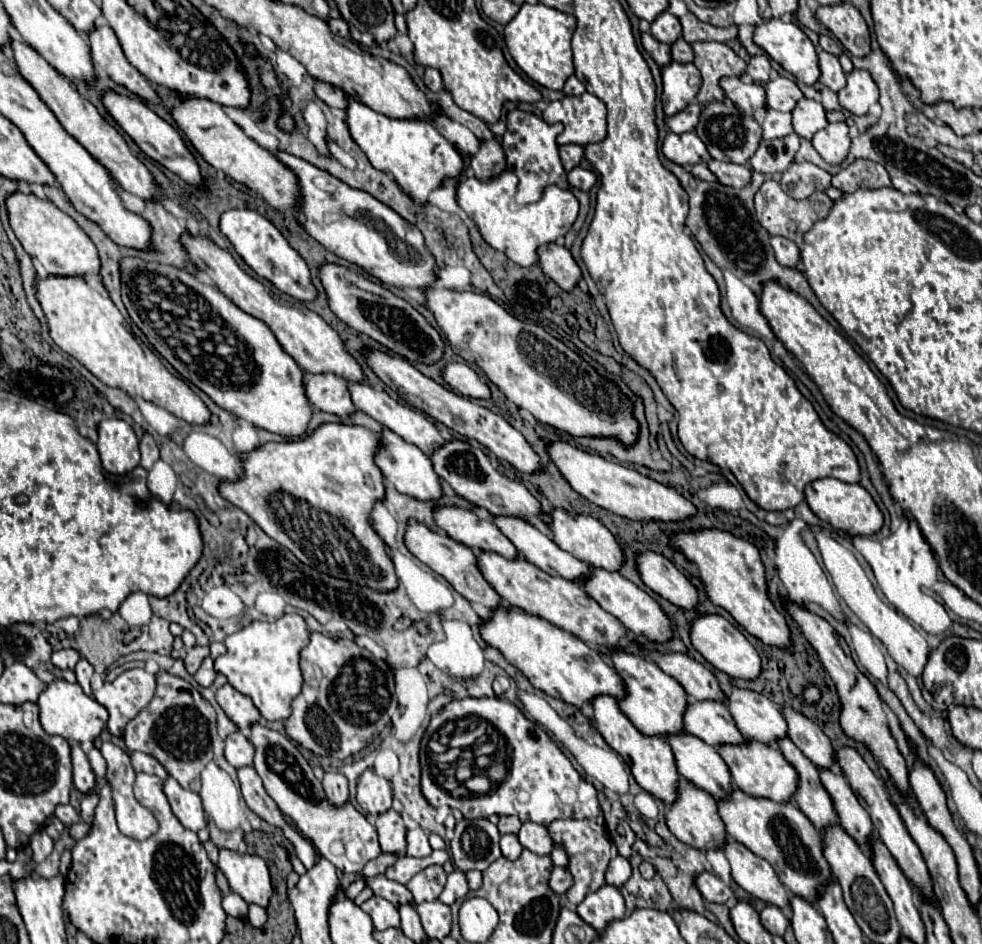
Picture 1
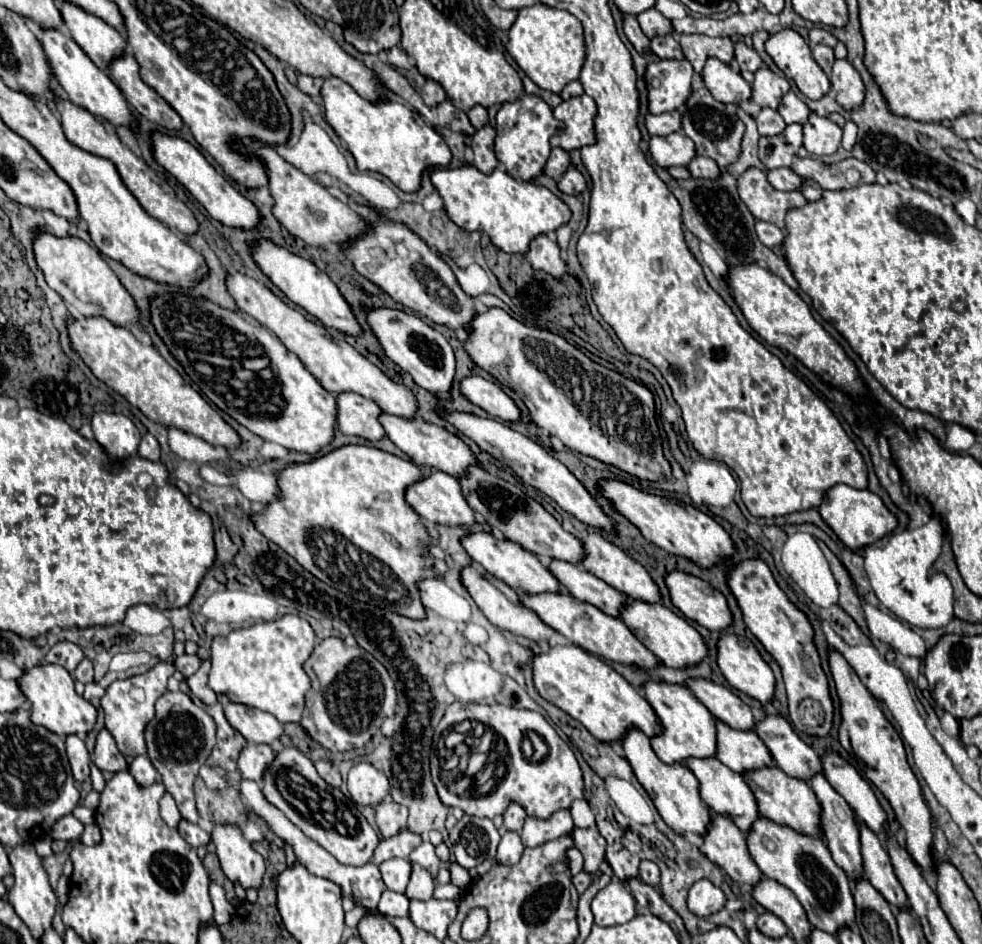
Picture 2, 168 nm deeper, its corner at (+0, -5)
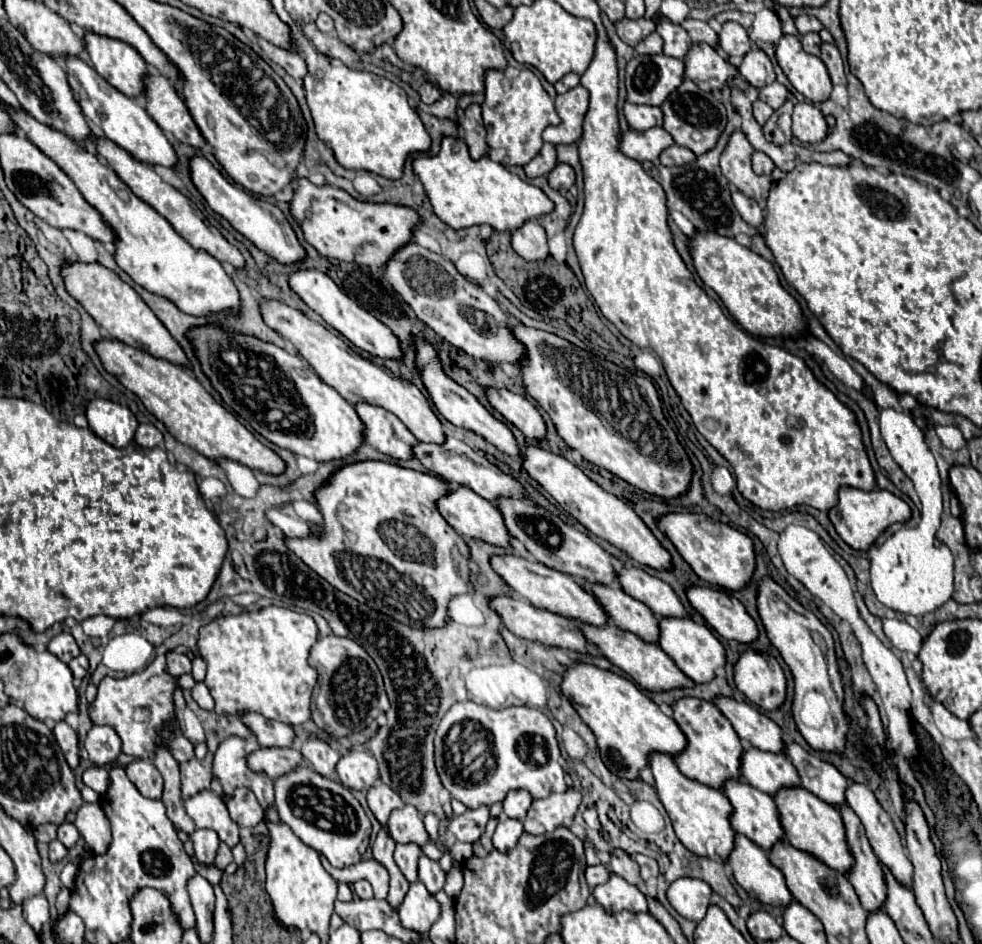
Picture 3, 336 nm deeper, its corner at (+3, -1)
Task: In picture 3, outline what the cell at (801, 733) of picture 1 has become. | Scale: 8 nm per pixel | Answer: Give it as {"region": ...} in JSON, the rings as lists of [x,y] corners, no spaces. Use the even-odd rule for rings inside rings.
{"region":[[[850,784],[850,790],[846,790],[846,800],[848,800],[848,806],[856,812],[856,816],[862,820],[864,828],[866,828],[866,836],[870,838],[870,844],[874,848],[874,852],[878,854],[880,862],[890,870],[890,874],[904,886],[904,888],[910,888],[912,886],[912,862],[908,860],[906,856],[906,850],[900,842],[900,836],[890,820],[890,816],[884,812],[884,808],[878,804],[878,800],[874,798],[872,790],[864,784]]]}

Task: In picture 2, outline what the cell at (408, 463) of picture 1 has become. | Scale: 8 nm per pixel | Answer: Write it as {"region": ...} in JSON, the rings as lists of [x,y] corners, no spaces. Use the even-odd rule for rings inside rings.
{"region":[[[431,470],[427,472],[421,480],[417,480],[415,484],[407,486],[405,490],[405,500],[407,504],[423,518],[427,520],[427,524],[447,524],[447,526],[471,526],[475,522],[473,510],[469,508],[469,504],[465,502],[459,482],[457,478],[439,472],[439,470]]]}

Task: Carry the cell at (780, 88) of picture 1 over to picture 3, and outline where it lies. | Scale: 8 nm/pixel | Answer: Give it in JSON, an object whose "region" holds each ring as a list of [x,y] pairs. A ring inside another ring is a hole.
{"region":[[[752,48],[748,54],[744,54],[742,64],[738,66],[738,72],[754,86],[754,88],[762,88],[770,82],[776,80],[774,74],[774,66],[770,62],[770,58],[766,56],[764,50],[760,48]]]}

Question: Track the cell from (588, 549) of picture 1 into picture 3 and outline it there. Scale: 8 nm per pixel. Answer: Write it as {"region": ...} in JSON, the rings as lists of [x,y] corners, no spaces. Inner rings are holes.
{"region":[[[628,568],[628,570],[620,570],[618,582],[622,584],[624,592],[644,602],[650,610],[654,610],[654,614],[662,618],[668,618],[668,616],[688,618],[688,612],[680,602],[680,598],[676,596],[676,592],[660,578],[650,576],[640,568]]]}

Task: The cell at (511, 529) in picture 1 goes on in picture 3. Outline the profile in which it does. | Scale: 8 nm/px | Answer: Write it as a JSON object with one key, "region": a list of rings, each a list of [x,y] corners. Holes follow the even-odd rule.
{"region":[[[594,584],[594,596],[608,612],[610,620],[624,632],[632,632],[648,644],[656,644],[660,638],[660,616],[656,616],[646,604],[638,602],[622,590],[620,584],[598,586]]]}

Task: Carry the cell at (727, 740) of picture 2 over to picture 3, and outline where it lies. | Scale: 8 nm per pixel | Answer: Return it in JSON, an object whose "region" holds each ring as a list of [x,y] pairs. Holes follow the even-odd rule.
{"region":[[[758,748],[744,752],[742,778],[768,796],[776,796],[780,788],[800,786],[798,770],[792,766],[788,756],[762,752]]]}

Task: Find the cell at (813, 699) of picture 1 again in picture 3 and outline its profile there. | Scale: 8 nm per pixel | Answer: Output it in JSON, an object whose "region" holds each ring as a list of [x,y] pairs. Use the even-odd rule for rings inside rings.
{"region":[[[764,578],[758,586],[758,612],[760,612],[760,618],[766,626],[770,642],[778,648],[784,662],[792,670],[794,690],[796,690],[792,708],[794,708],[794,720],[796,720],[800,734],[814,750],[842,754],[844,744],[846,744],[846,732],[850,728],[848,726],[850,720],[844,712],[844,684],[842,684],[842,676],[838,670],[838,662],[836,662],[836,654],[834,654],[834,638],[832,638],[830,630],[810,610],[806,610],[792,596],[788,596],[788,592],[782,586],[778,586],[772,578]],[[812,690],[824,694],[826,700],[830,702],[828,720],[820,730],[804,726],[800,722],[800,716],[798,716],[798,712],[802,708],[804,694],[812,692]]]}

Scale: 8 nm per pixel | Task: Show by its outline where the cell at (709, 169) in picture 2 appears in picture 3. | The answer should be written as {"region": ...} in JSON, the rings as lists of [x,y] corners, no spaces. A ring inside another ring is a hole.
{"region":[[[676,144],[668,146],[668,148],[662,150],[660,156],[658,156],[660,164],[664,164],[664,166],[684,166],[684,164],[692,162],[694,158],[696,158],[696,156],[694,156],[692,150],[686,150],[686,148],[676,146]]]}

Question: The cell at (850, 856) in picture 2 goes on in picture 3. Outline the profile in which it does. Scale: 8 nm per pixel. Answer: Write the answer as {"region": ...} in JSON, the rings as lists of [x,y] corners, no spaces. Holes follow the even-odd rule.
{"region":[[[842,806],[840,814],[842,814],[844,826],[846,826],[848,846],[856,860],[846,878],[850,880],[856,894],[860,896],[866,912],[876,912],[884,906],[886,894],[888,894],[882,864],[878,862],[878,856],[874,854],[874,850],[864,834],[864,826],[862,826],[860,818],[854,814],[854,810],[850,810],[850,806]]]}

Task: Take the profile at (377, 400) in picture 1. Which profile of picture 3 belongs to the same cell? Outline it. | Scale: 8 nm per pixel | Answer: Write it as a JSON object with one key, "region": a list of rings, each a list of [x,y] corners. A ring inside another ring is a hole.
{"region":[[[448,436],[442,446],[420,442],[418,446],[414,446],[414,454],[416,454],[416,458],[418,458],[430,472],[438,474],[444,482],[468,486],[470,490],[474,490],[476,494],[480,494],[482,498],[486,498],[486,500],[490,500],[490,502],[496,502],[498,496],[528,500],[526,490],[522,488],[520,482],[516,482],[512,476],[506,476],[502,470],[498,470],[494,464],[490,464],[484,456],[480,456],[476,450],[472,450],[468,444],[464,444],[464,442],[460,442],[460,440],[452,438],[452,436]]]}

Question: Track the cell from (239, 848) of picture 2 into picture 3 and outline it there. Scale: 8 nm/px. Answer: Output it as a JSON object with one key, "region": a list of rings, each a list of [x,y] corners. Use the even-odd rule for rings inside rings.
{"region":[[[202,790],[184,802],[188,816],[194,820],[196,828],[214,830],[222,842],[234,848],[240,840],[240,828],[230,820],[224,802],[210,790]]]}

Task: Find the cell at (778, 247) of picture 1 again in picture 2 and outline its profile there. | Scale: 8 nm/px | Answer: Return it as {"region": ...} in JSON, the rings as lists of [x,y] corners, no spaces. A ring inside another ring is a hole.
{"region":[[[757,222],[757,224],[755,224],[755,230],[757,230],[759,240],[761,240],[767,248],[771,248],[771,250],[781,250],[783,240],[785,240],[785,234],[783,234],[777,226],[773,226],[773,224],[769,224],[769,222]]]}

